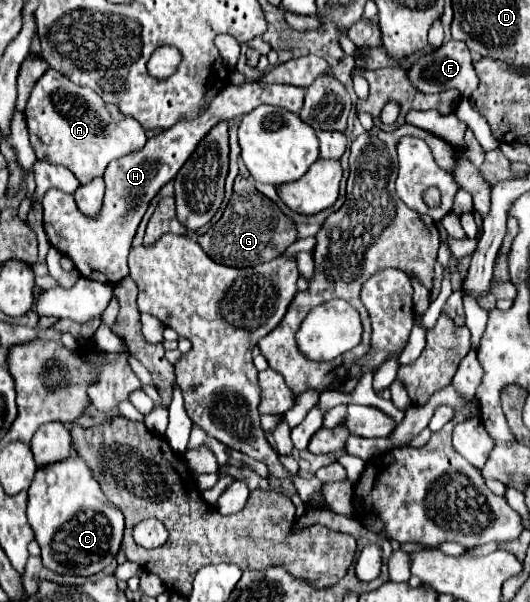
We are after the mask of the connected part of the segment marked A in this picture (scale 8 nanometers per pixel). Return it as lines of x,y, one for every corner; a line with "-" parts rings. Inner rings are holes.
47,69
35,83
25,119
27,127
31,121
29,137
37,157
67,167
81,183
103,177
113,159
141,149
147,141
145,131
139,127
139,123
135,123
135,119
127,119
117,107
103,103
95,91
71,83
55,69

